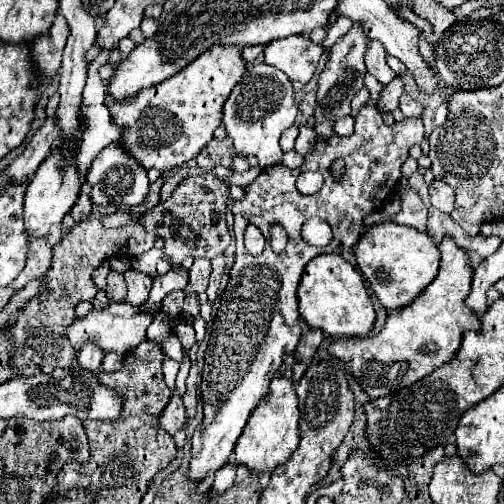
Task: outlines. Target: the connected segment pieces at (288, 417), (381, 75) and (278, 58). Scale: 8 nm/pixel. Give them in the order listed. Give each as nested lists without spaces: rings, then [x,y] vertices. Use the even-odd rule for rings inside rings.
[[[281,365],[275,371],[269,395],[251,413],[251,417],[235,445],[235,461],[239,465],[247,465],[251,471],[271,473],[277,465],[285,463],[291,457],[291,453],[297,449],[297,445],[299,445],[299,409],[297,409],[295,383],[291,379],[291,369]]]
[[[371,41],[369,47],[367,47],[367,57],[365,57],[365,65],[367,65],[367,71],[381,83],[381,85],[387,85],[389,81],[393,81],[397,75],[391,71],[391,67],[387,65],[385,61],[387,53],[383,49],[383,45],[379,41]]]
[[[291,35],[271,41],[265,47],[265,63],[283,71],[291,81],[305,85],[313,77],[321,53],[321,45],[315,45],[301,35]]]

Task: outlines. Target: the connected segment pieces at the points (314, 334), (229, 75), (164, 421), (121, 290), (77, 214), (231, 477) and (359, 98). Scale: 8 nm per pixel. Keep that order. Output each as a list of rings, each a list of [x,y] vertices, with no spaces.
[[[309,329],[301,339],[299,339],[299,345],[295,349],[295,359],[301,363],[301,365],[309,365],[311,363],[311,357],[315,355],[319,343],[323,339],[323,331],[321,329]]]
[[[215,45],[215,49],[207,49],[199,61],[193,61],[175,77],[151,89],[139,91],[139,95],[131,101],[117,103],[107,97],[105,105],[109,107],[113,121],[127,129],[123,135],[125,149],[145,169],[157,167],[163,173],[197,157],[199,151],[213,139],[213,131],[221,125],[223,101],[227,101],[243,71],[245,61],[239,47]]]
[[[173,395],[169,405],[165,407],[165,411],[161,413],[161,427],[169,433],[169,435],[175,435],[177,431],[181,431],[185,427],[185,421],[187,421],[187,413],[185,413],[185,407],[183,407],[183,401],[179,395]]]
[[[111,271],[109,277],[107,277],[107,299],[109,303],[123,303],[125,297],[127,297],[127,285],[125,285],[125,279],[121,273],[117,271]]]
[[[85,185],[85,187],[81,189],[81,195],[79,195],[77,203],[75,203],[73,209],[71,209],[71,217],[73,217],[75,221],[85,221],[85,219],[91,215],[91,209],[93,209],[93,203],[91,203],[91,197],[89,197],[89,187]]]
[[[229,461],[227,465],[223,465],[215,473],[215,481],[213,481],[213,487],[211,487],[211,495],[223,493],[227,487],[231,487],[233,481],[235,481],[235,471],[237,471],[237,465],[233,461]]]
[[[363,87],[357,95],[355,95],[355,99],[351,101],[351,117],[357,117],[357,113],[359,113],[359,109],[370,100],[370,92],[367,87]]]

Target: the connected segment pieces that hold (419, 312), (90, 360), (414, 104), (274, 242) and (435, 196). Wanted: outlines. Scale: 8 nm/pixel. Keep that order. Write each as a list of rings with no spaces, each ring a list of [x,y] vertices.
[[[449,235],[443,237],[441,265],[435,281],[425,289],[419,299],[399,311],[391,311],[385,327],[375,337],[349,337],[337,339],[329,345],[331,355],[349,363],[355,381],[367,391],[371,399],[379,399],[395,393],[397,389],[409,387],[419,379],[433,373],[433,369],[453,359],[461,347],[465,331],[479,331],[481,321],[465,305],[471,293],[473,267],[471,259]]]
[[[83,345],[83,349],[79,351],[77,359],[79,359],[79,365],[93,371],[93,373],[99,373],[101,371],[101,363],[103,363],[103,349],[95,349],[95,345]]]
[[[403,95],[401,97],[401,103],[399,103],[401,111],[405,117],[421,117],[423,115],[423,105],[415,99],[411,99],[409,95]]]
[[[279,224],[274,225],[270,232],[271,247],[275,253],[280,253],[287,245],[287,233]]]
[[[435,179],[429,187],[429,201],[435,209],[439,209],[443,213],[451,213],[453,201],[455,201],[455,191],[447,183]]]

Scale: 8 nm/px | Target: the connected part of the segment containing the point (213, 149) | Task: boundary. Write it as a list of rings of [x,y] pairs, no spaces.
[[[225,137],[225,139],[213,139],[209,145],[207,145],[207,151],[211,155],[211,159],[217,163],[217,165],[223,165],[227,169],[231,169],[231,163],[233,159],[237,157],[235,153],[235,147],[231,145],[231,139]]]

